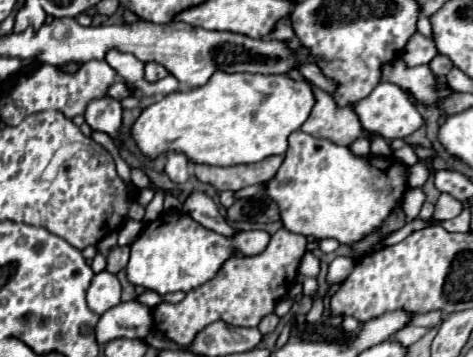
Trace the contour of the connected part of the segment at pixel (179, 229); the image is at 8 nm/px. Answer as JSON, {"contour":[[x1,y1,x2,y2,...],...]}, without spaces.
{"contour":[[161,213,155,221,147,223,141,235,131,243,131,257,125,273,133,285,141,285,163,295,173,291,187,293,213,279,223,261,227,261,235,251,245,257,257,255,267,247,269,239,271,235,267,231,239,231,235,237,227,239,193,221,187,213]]}

